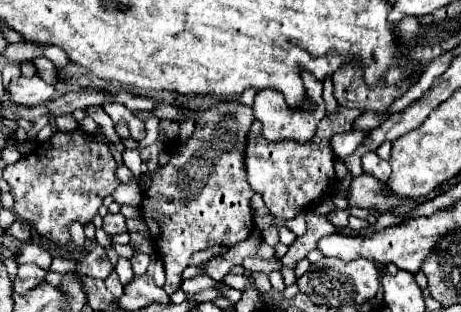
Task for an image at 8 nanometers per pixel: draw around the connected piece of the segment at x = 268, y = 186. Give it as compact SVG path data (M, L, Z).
M339 107L337 117L321 119L321 125L317 127L315 137L309 143L269 143L261 137L261 123L253 121L249 129L249 139L245 145L245 167L249 175L249 185L263 195L263 201L267 203L269 211L279 219L293 219L297 213L307 211L311 203L315 203L319 197L327 193L327 189L335 187L337 179L333 173L333 149L331 149L331 137L335 133L351 131L351 121L357 117L357 109L343 109Z

